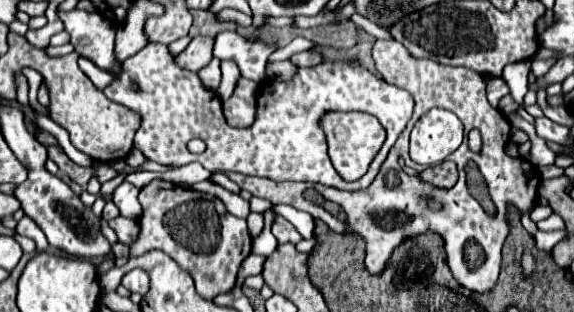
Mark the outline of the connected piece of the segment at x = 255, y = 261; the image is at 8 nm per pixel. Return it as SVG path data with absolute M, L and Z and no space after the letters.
M249 254L249 258L245 258L245 262L241 264L241 270L239 270L239 276L237 276L237 286L241 286L241 280L245 280L247 276L261 274L261 270L263 270L263 262L265 262L265 256Z

